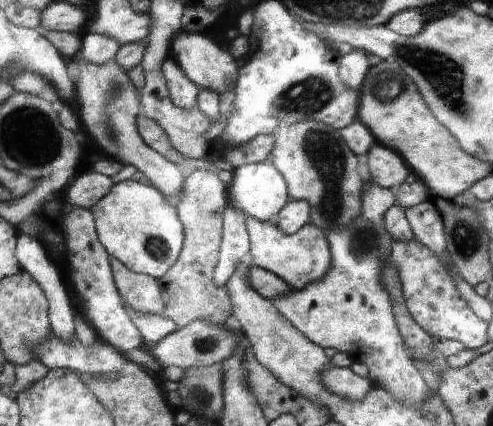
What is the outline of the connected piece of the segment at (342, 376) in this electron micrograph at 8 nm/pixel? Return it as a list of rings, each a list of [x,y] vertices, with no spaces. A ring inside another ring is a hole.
[[[332,366],[326,374],[326,385],[332,391],[352,399],[365,397],[370,390],[370,382],[369,378],[356,375],[349,367]]]

